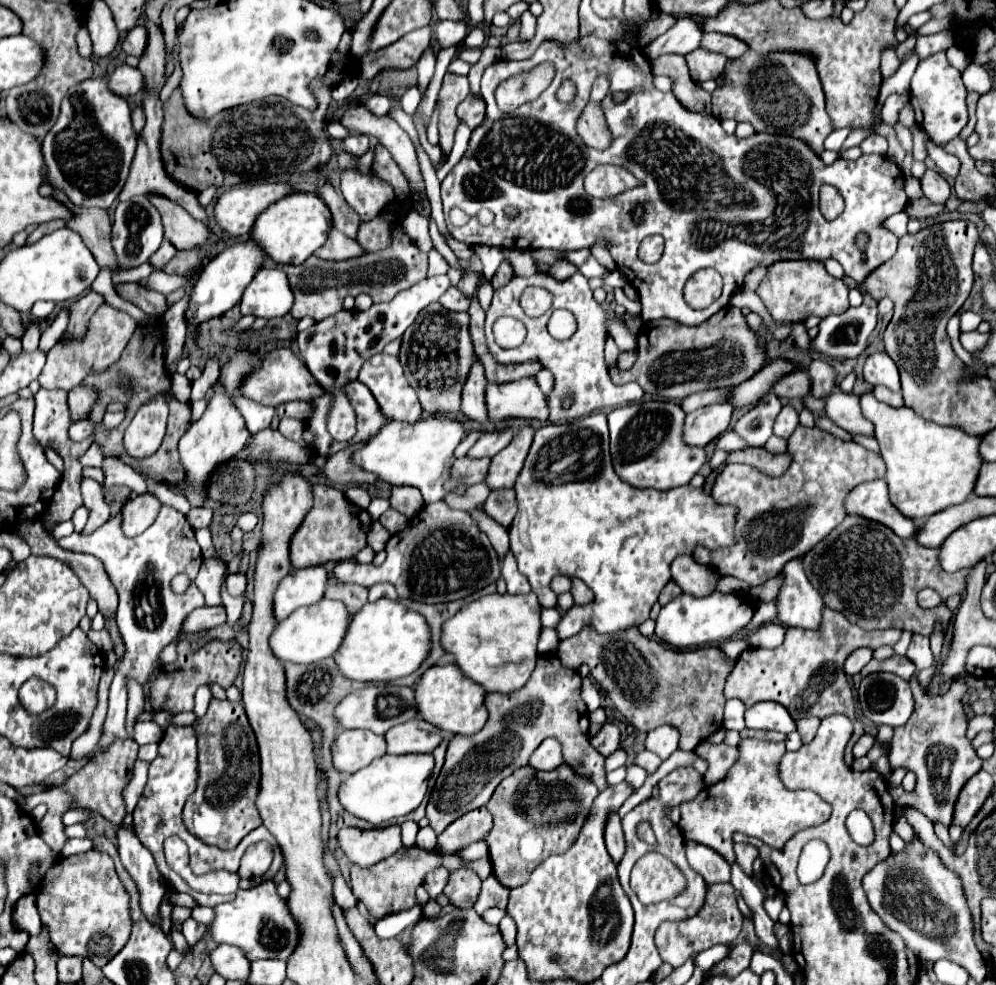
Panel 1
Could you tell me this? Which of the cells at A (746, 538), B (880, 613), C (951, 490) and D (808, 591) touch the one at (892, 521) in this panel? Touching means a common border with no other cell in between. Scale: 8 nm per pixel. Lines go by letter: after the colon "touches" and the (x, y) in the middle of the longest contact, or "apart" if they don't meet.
A: touches (855, 486)
B: touches (880, 523)
C: touches (895, 506)
D: apart

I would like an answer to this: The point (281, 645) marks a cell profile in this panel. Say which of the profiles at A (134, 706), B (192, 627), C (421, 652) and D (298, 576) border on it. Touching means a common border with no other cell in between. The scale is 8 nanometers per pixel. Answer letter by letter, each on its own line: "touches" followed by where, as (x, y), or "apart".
A: apart
B: apart
C: touches (343, 636)
D: touches (298, 608)

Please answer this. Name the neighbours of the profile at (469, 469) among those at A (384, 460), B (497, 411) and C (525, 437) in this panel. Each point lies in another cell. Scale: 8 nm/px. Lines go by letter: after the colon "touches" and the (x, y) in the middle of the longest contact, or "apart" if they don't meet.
A: touches (448, 478)
B: apart
C: touches (487, 470)

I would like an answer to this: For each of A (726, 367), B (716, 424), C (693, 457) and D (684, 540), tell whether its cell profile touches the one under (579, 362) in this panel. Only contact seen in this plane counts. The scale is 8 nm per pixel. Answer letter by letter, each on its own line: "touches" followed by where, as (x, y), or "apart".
A: touches (626, 383)
B: apart
C: touches (629, 403)
D: touches (574, 419)

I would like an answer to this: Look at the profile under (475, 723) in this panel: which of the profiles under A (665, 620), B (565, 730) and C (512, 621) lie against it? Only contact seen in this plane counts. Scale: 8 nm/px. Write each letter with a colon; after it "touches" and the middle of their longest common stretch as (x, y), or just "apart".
A: apart
B: touches (482, 726)
C: touches (468, 678)

